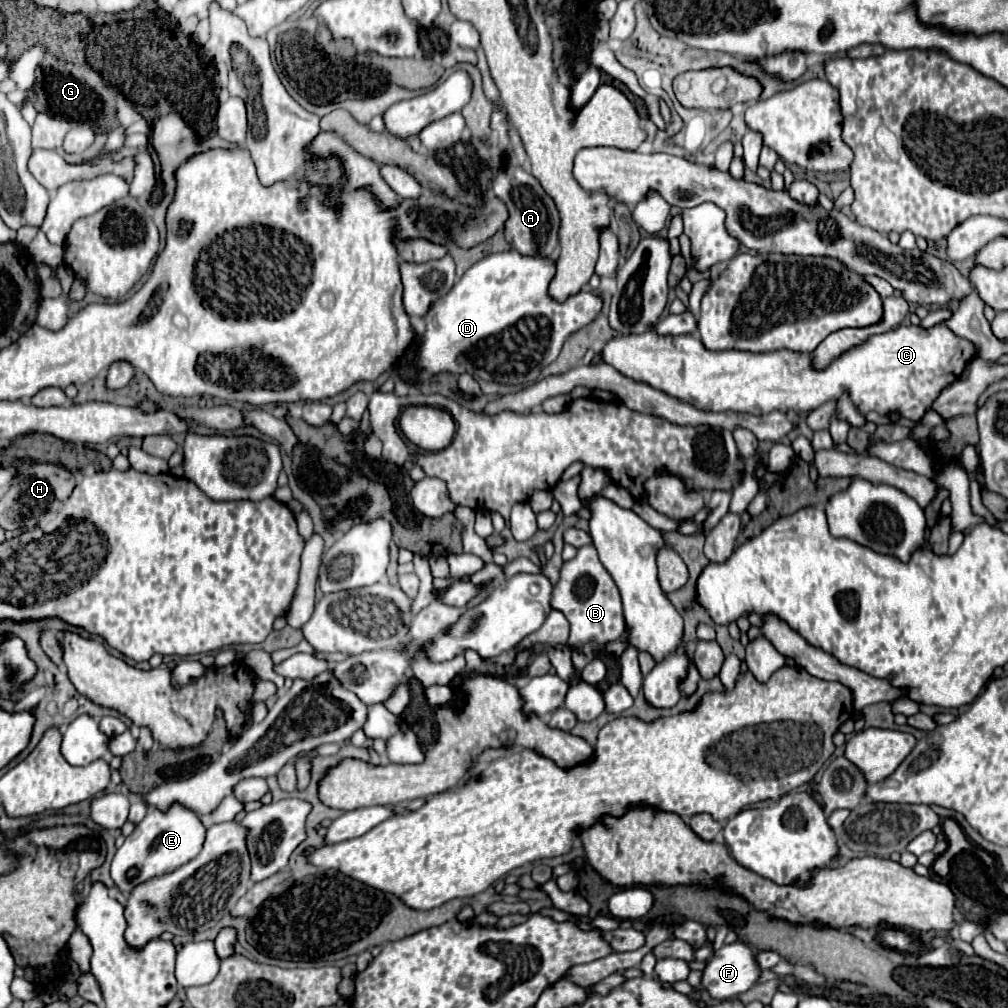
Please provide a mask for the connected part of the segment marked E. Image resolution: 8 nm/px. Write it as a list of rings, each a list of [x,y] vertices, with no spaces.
[[[173,803],[167,811],[149,807],[145,819],[135,825],[135,831],[117,849],[111,863],[111,879],[119,891],[129,895],[137,883],[145,883],[145,879],[153,879],[153,875],[167,875],[169,871],[189,863],[189,859],[195,859],[205,843],[205,831],[207,827],[201,817],[179,803]]]

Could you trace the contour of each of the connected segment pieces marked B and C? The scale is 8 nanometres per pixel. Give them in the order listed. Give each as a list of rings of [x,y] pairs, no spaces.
[[[585,545],[577,551],[575,559],[565,561],[561,567],[561,579],[553,587],[551,607],[565,613],[567,621],[571,623],[571,637],[569,645],[579,649],[583,643],[595,639],[599,643],[615,641],[625,631],[625,617],[623,617],[623,603],[613,583],[611,575],[605,571],[603,563],[599,561],[597,549],[593,545]]]
[[[909,325],[873,335],[859,347],[843,353],[825,371],[815,371],[811,367],[811,355],[803,353],[709,351],[693,335],[663,337],[657,331],[617,335],[601,349],[601,361],[621,371],[621,375],[629,375],[629,379],[637,379],[639,383],[649,383],[653,389],[665,391],[699,411],[767,415],[777,409],[807,413],[829,399],[839,399],[843,391],[849,391],[851,401],[863,415],[869,411],[877,411],[879,415],[899,411],[907,419],[921,419],[939,391],[961,375],[965,363],[973,359],[973,355],[973,343],[957,337],[945,325],[935,325],[931,329]]]

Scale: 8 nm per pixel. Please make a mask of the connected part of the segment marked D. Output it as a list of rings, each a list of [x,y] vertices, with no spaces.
[[[513,249],[475,263],[425,315],[425,333],[417,351],[419,365],[431,373],[469,371],[485,381],[533,383],[543,367],[555,361],[563,341],[595,321],[603,309],[601,295],[585,289],[557,303],[549,295],[553,275],[553,259],[521,255]]]

